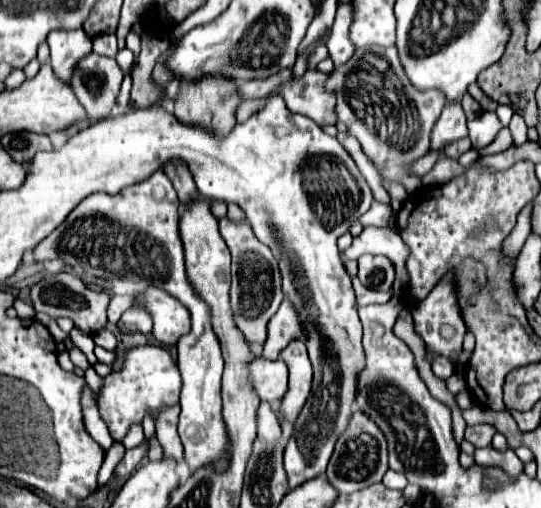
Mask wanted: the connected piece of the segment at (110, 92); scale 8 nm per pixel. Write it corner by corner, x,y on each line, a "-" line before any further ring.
91,52
87,54
87,58
75,64
69,84
83,108
87,110
89,118
99,120
109,116
121,82
123,72
117,62
113,58

